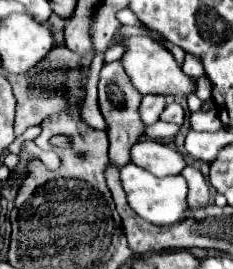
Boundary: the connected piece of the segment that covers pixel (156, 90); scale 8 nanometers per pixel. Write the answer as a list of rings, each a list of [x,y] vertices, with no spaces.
[[[127,36],[121,38],[121,44],[127,48],[127,52],[121,58],[121,64],[135,88],[141,94],[163,94],[163,96],[187,96],[195,90],[193,80],[177,66],[173,54],[157,44],[155,40],[147,36]]]

